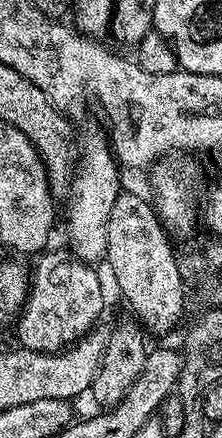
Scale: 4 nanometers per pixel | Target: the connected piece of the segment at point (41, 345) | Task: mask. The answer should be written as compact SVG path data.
M69 251L49 252L37 257L38 265L32 268L30 295L26 297L26 303L22 305L16 320L17 343L33 352L60 352L71 344L77 344L92 331L97 325L94 323L102 316L102 280L94 273L95 269L83 260L73 259Z

